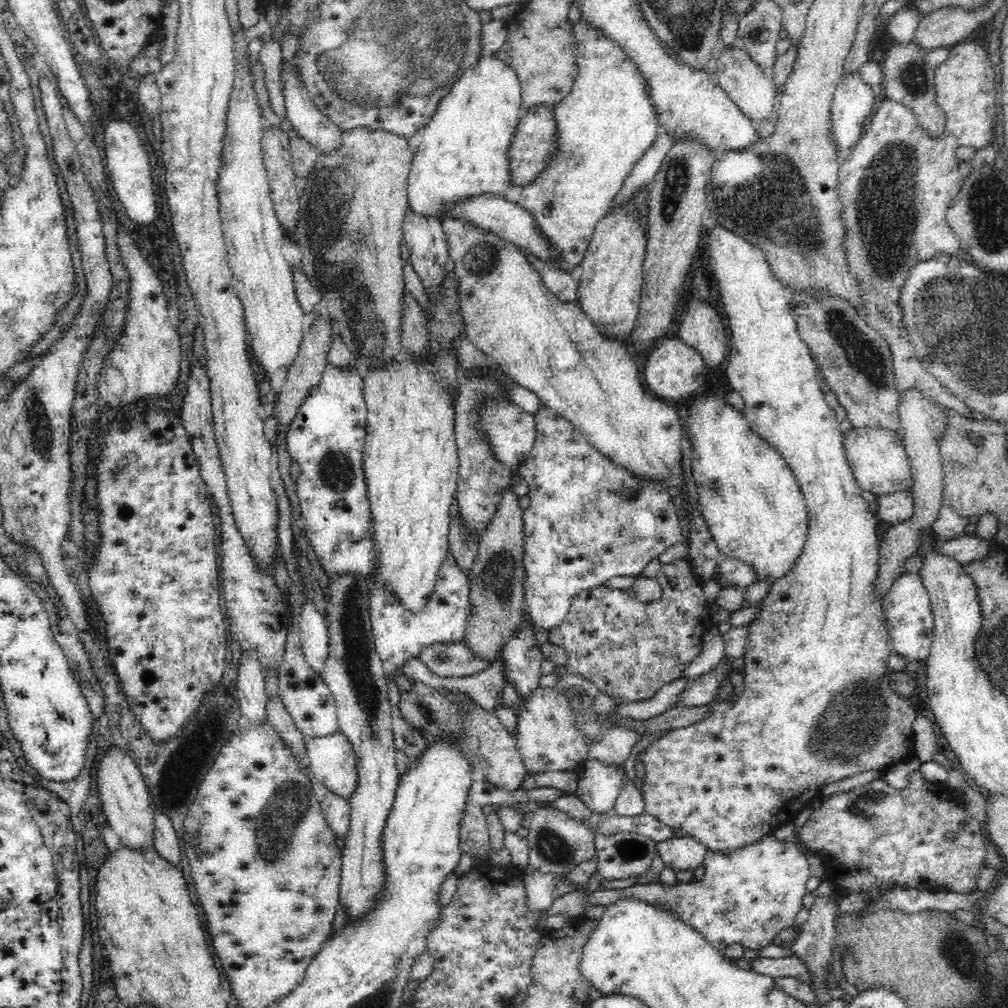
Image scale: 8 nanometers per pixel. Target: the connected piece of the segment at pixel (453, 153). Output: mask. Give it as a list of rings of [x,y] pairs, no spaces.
[[[482,54],[480,58],[477,58],[474,66],[470,66],[470,68],[466,68],[466,70],[462,72],[462,76],[458,78],[458,82],[454,82],[454,86],[450,88],[450,92],[440,100],[436,112],[430,117],[428,124],[425,125],[422,142],[418,149],[413,152],[411,172],[408,176],[406,196],[408,199],[408,208],[412,209],[414,213],[424,215],[424,217],[436,217],[442,220],[444,216],[447,215],[447,212],[462,199],[475,197],[481,194],[496,194],[503,198],[504,192],[506,192],[510,186],[514,185],[511,184],[511,179],[508,179],[509,158],[507,150],[514,136],[514,132],[516,132],[516,128],[518,128],[518,123],[522,118],[523,112],[521,107],[520,79],[518,79],[518,75],[516,75],[516,69],[514,69],[512,65],[506,63],[506,61],[496,58],[496,54],[490,54],[490,56],[488,56],[488,54]]]

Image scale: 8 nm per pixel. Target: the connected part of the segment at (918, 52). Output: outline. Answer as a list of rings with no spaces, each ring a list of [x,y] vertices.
[[[910,40],[908,44],[897,42],[886,50],[882,69],[882,83],[884,84],[883,98],[903,105],[916,116],[917,124],[924,129],[924,133],[932,139],[940,139],[946,131],[946,118],[939,102],[936,101],[935,67],[925,63],[925,52]]]

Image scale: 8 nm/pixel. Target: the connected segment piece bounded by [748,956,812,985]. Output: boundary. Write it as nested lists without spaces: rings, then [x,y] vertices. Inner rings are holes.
[[[796,956],[781,958],[760,957],[748,962],[752,970],[772,978],[786,978],[786,976],[790,976],[790,978],[798,978],[798,980],[802,980],[802,982],[806,982],[808,985],[812,982],[804,961],[800,961]]]

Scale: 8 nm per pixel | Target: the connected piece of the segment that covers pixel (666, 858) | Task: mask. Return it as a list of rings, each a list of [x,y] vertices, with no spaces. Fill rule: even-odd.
[[[692,836],[672,837],[656,844],[657,853],[664,866],[678,870],[694,870],[703,864],[708,854],[705,846]]]

